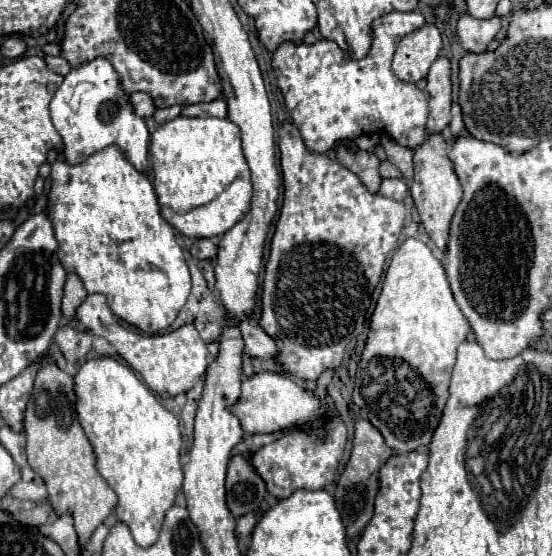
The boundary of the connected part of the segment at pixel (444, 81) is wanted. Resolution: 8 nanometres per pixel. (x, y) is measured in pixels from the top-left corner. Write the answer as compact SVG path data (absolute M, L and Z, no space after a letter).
M438 57L428 71L428 133L438 133L450 123L450 107L452 107L452 83L450 83L450 61L446 57Z

